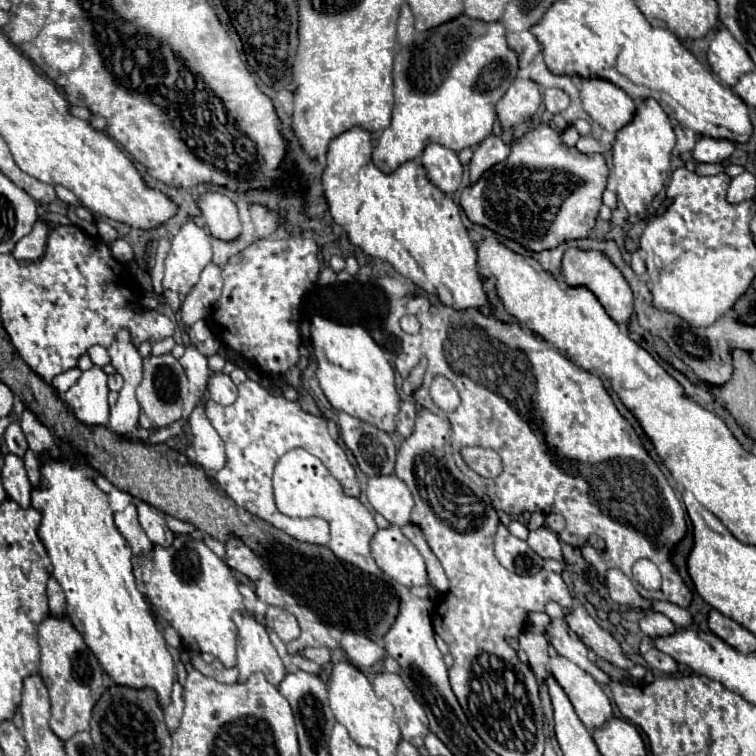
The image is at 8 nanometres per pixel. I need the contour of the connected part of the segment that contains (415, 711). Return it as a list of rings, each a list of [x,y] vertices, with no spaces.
[[[379,672],[373,680],[373,688],[375,688],[377,696],[387,698],[397,708],[403,740],[407,740],[419,748],[425,740],[425,734],[429,732],[429,722],[427,722],[425,710],[415,700],[413,692],[405,686],[401,676],[389,674],[389,672]]]

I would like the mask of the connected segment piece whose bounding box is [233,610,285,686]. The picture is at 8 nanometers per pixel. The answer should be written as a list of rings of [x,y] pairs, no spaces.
[[[247,610],[237,612],[233,622],[239,628],[237,636],[237,668],[239,682],[245,682],[249,674],[263,672],[265,678],[277,686],[285,678],[285,666],[273,648],[265,624]]]

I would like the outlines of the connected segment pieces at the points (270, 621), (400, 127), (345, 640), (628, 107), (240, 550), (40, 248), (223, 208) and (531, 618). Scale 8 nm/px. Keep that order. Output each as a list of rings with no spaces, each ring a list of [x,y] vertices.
[[[269,606],[265,614],[265,622],[267,622],[267,628],[271,628],[283,642],[291,642],[299,636],[297,618],[279,606]]]
[[[465,14],[431,28],[427,32],[417,32],[415,42],[411,46],[405,46],[397,52],[395,64],[393,64],[393,82],[395,82],[395,108],[391,126],[381,132],[375,150],[373,150],[373,162],[383,172],[393,172],[399,164],[407,160],[415,160],[421,156],[423,148],[429,142],[443,144],[451,148],[453,152],[459,152],[463,148],[471,148],[485,140],[493,124],[497,120],[495,104],[501,100],[509,84],[517,78],[519,72],[519,58],[517,52],[507,44],[505,40],[505,26],[503,22],[485,22],[475,20]]]
[[[345,632],[341,638],[341,648],[347,652],[351,664],[355,668],[367,668],[385,658],[385,648],[367,636],[355,634],[355,632]]]
[[[581,78],[583,110],[605,130],[617,132],[631,122],[635,100],[605,78]]]
[[[231,538],[227,544],[227,566],[241,572],[243,576],[247,576],[249,580],[257,580],[261,576],[261,564],[257,560],[257,556],[237,538]]]
[[[37,220],[33,230],[17,242],[13,256],[17,260],[37,260],[37,258],[41,258],[41,254],[45,252],[45,244],[47,244],[47,232],[49,232],[49,224],[45,220]]]
[[[207,192],[207,194],[199,196],[197,204],[203,212],[205,226],[213,238],[219,238],[225,242],[239,238],[241,220],[237,214],[237,206],[225,194]]]
[[[529,612],[527,614],[527,626],[533,630],[533,632],[539,632],[539,634],[545,634],[545,628],[551,624],[551,618],[545,614],[545,612]]]

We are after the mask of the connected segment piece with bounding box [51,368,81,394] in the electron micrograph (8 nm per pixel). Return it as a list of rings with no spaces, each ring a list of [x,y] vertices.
[[[73,368],[73,370],[61,372],[61,374],[57,374],[57,378],[53,378],[53,382],[51,382],[51,384],[55,386],[55,390],[57,390],[59,394],[63,394],[65,390],[69,390],[69,388],[77,382],[79,374],[81,374],[81,370],[79,370],[79,368]]]

